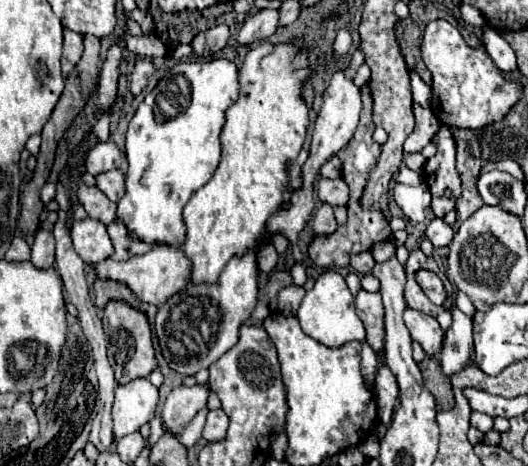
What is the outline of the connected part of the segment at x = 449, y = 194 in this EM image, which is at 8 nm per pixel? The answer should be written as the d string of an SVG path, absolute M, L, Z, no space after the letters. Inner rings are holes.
M439 125L439 145L433 159L427 161L423 169L423 179L433 193L433 213L443 217L455 209L455 201L461 195L461 179L455 169L455 139L447 125Z

